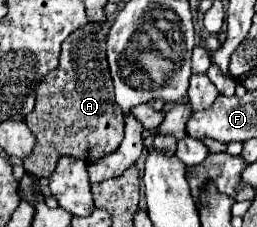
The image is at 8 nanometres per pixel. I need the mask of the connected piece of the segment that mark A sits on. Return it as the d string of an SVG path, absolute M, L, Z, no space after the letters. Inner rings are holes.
M87 24L63 42L59 66L41 80L35 110L25 116L25 124L37 140L33 152L23 158L25 172L49 178L63 156L91 164L119 148L123 140L123 110L115 102L113 80L105 60L105 36L107 28L103 24Z

